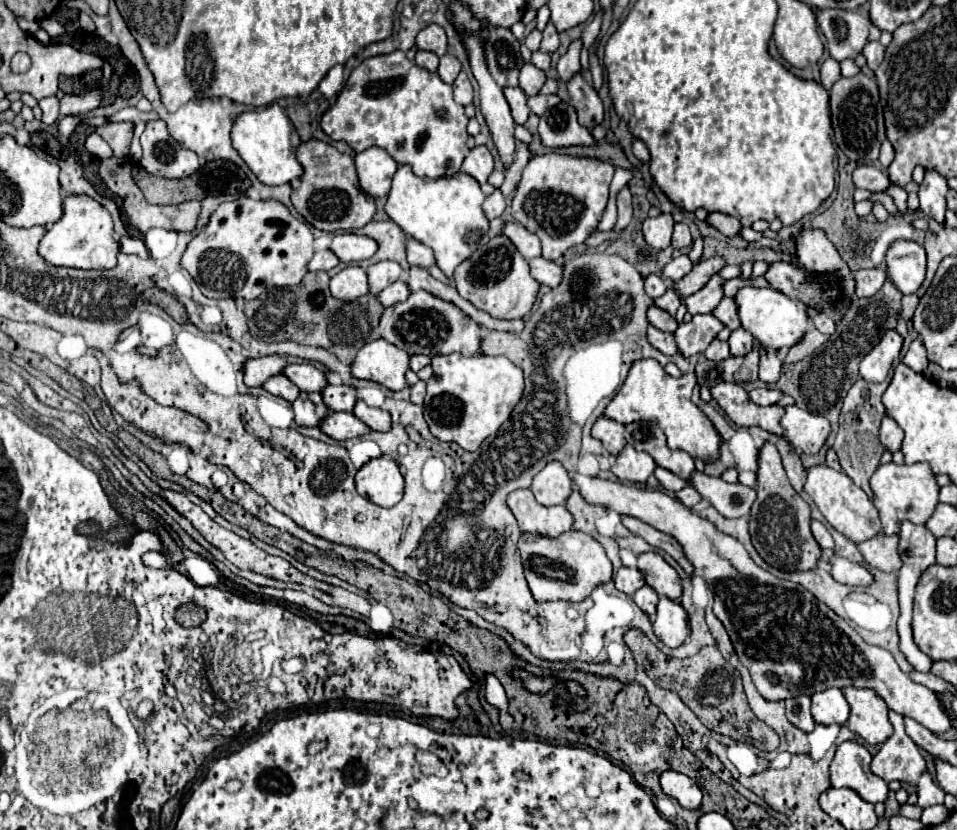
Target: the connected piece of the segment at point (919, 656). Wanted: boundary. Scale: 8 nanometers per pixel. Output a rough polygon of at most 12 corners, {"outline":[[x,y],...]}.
{"outline":[[904,521],[898,533],[900,651],[922,673],[930,657],[912,641],[914,587],[934,565],[936,537]]}

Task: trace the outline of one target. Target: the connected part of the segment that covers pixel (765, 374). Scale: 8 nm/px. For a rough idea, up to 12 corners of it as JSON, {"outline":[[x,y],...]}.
{"outline":[[760,349],[758,379],[776,383],[782,361],[774,351]]}

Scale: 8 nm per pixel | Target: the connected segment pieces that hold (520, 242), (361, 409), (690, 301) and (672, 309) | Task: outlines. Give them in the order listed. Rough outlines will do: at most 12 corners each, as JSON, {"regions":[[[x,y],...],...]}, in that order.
{"regions":[[[506,223],[504,235],[526,261],[542,255],[534,233]],[[362,399],[354,415],[374,431],[392,427],[388,411],[368,407]],[[714,275],[698,293],[686,297],[688,313],[712,313],[724,297]],[[670,287],[654,301],[656,307],[676,313],[680,307],[678,293]]]}

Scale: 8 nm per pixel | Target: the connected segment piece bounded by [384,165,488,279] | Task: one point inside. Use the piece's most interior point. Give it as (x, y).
(445, 214)

